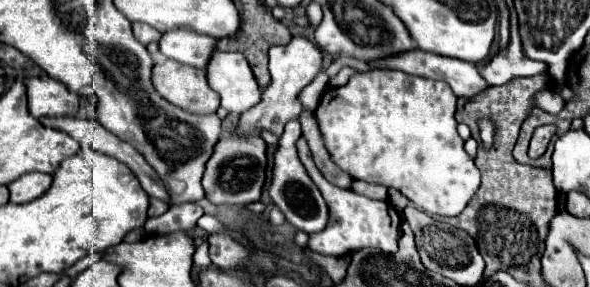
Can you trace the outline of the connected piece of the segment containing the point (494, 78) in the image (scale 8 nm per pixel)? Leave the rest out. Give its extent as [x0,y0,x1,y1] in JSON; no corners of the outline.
[479,27,546,87]

